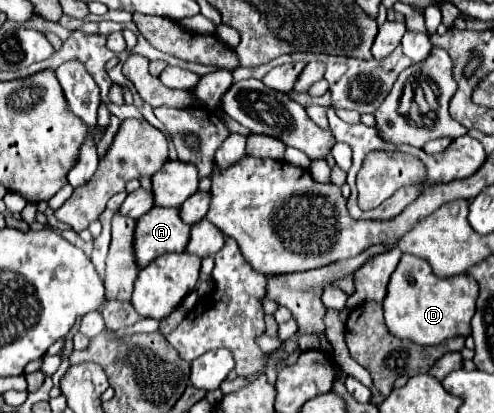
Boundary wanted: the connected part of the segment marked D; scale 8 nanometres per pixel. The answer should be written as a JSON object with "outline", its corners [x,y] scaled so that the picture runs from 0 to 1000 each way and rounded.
{"outline":[[[818,613],[785,685],[785,714],[777,724],[777,772],[794,811],[810,821],[834,821],[850,835],[887,835],[911,816],[951,811],[951,772],[964,753],[964,719],[968,690],[955,671],[883,671],[862,627]]]}

